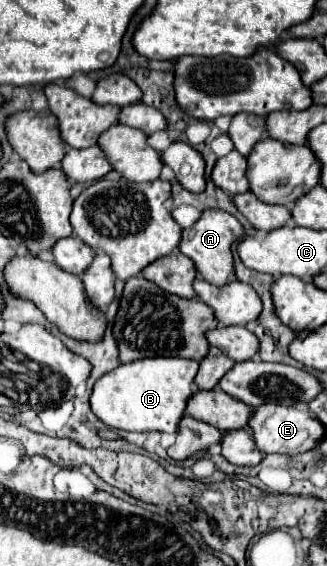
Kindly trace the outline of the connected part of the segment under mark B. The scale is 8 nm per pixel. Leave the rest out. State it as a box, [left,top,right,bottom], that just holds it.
[91,357,199,433]

